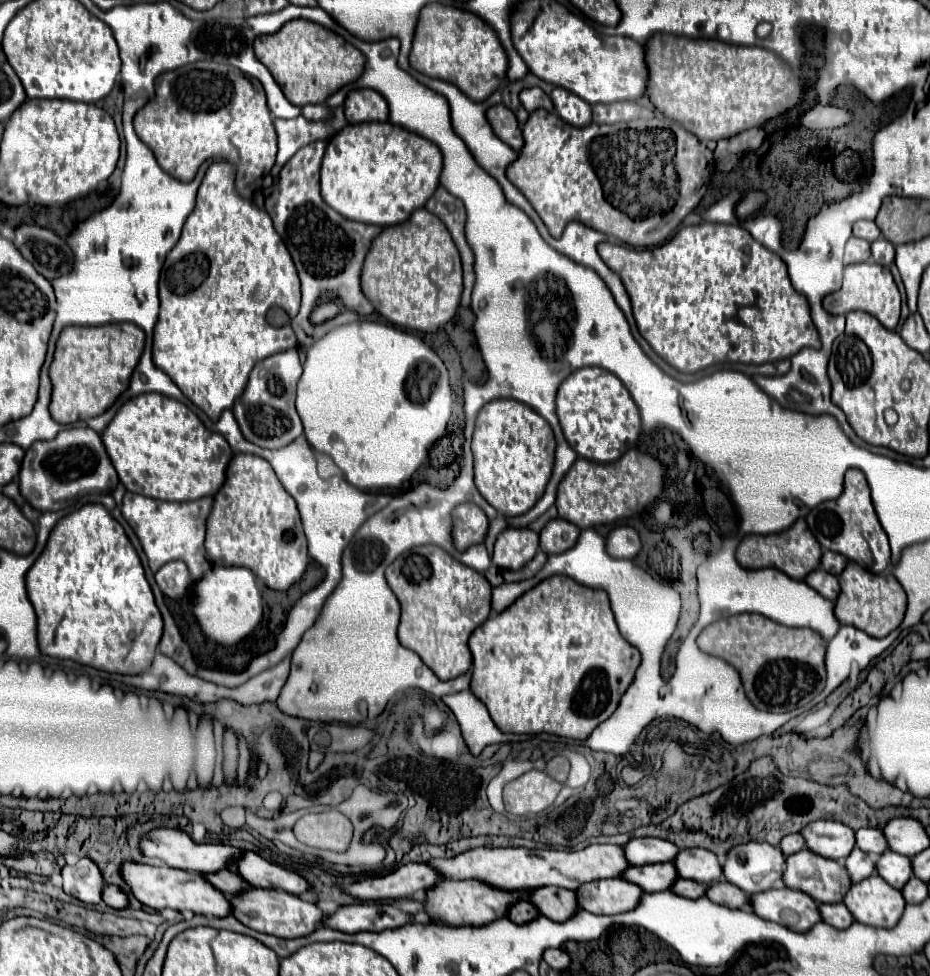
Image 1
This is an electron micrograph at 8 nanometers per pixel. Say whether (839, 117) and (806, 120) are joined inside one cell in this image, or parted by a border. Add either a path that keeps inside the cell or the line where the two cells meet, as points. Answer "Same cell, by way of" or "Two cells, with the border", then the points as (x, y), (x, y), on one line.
Same cell, by way of (822, 118)

